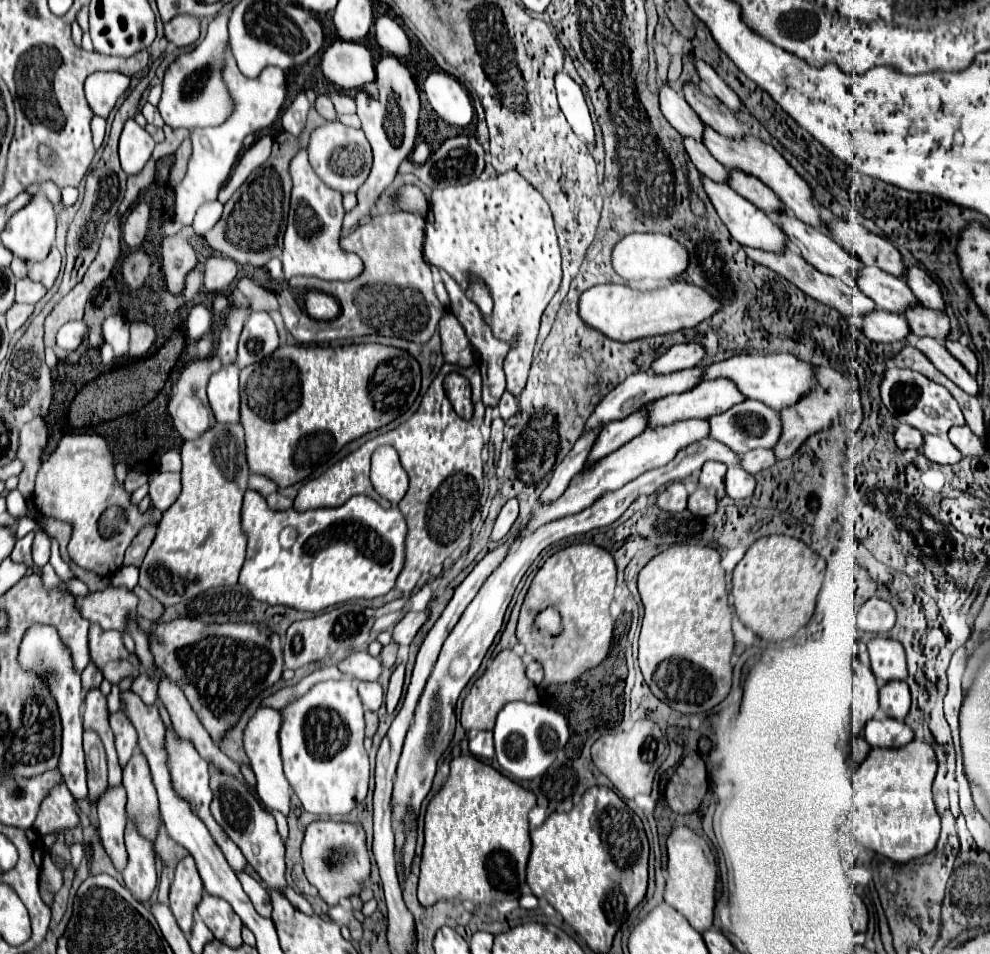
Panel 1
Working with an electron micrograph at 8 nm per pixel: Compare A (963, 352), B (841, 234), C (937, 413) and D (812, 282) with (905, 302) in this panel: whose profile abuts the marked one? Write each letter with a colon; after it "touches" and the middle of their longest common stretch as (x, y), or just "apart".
A: apart
B: touches (883, 270)
C: apart
D: touches (866, 295)

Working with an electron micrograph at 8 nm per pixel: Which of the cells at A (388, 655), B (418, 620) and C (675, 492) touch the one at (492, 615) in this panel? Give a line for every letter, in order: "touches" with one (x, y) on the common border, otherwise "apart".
A: apart
B: apart
C: touches (670, 483)

